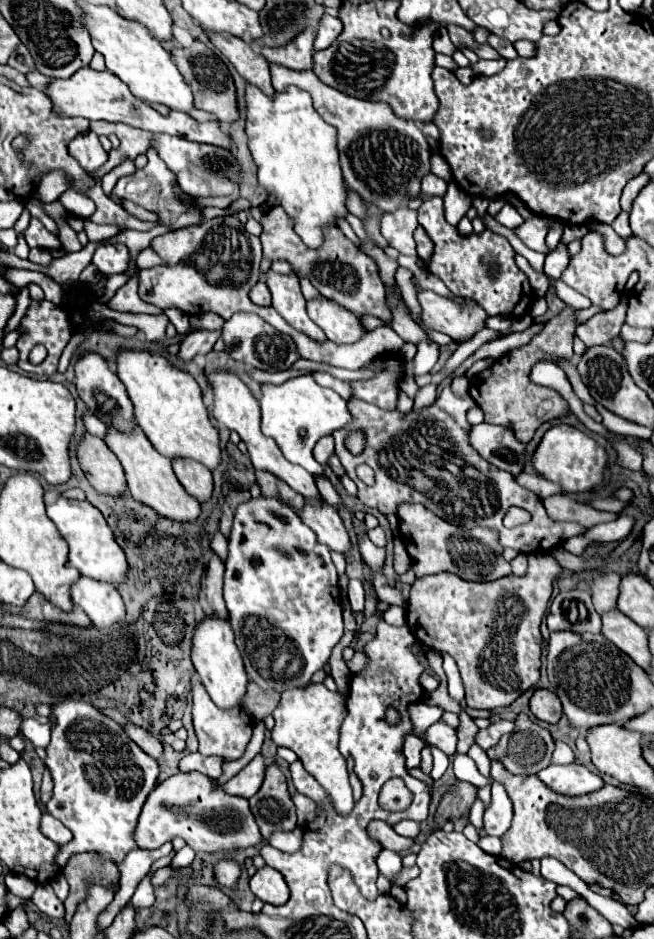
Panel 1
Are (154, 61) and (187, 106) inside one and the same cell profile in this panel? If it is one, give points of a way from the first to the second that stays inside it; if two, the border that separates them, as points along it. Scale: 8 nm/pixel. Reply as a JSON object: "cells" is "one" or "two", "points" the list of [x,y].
{"cells":"one","points":[[165,86]]}

